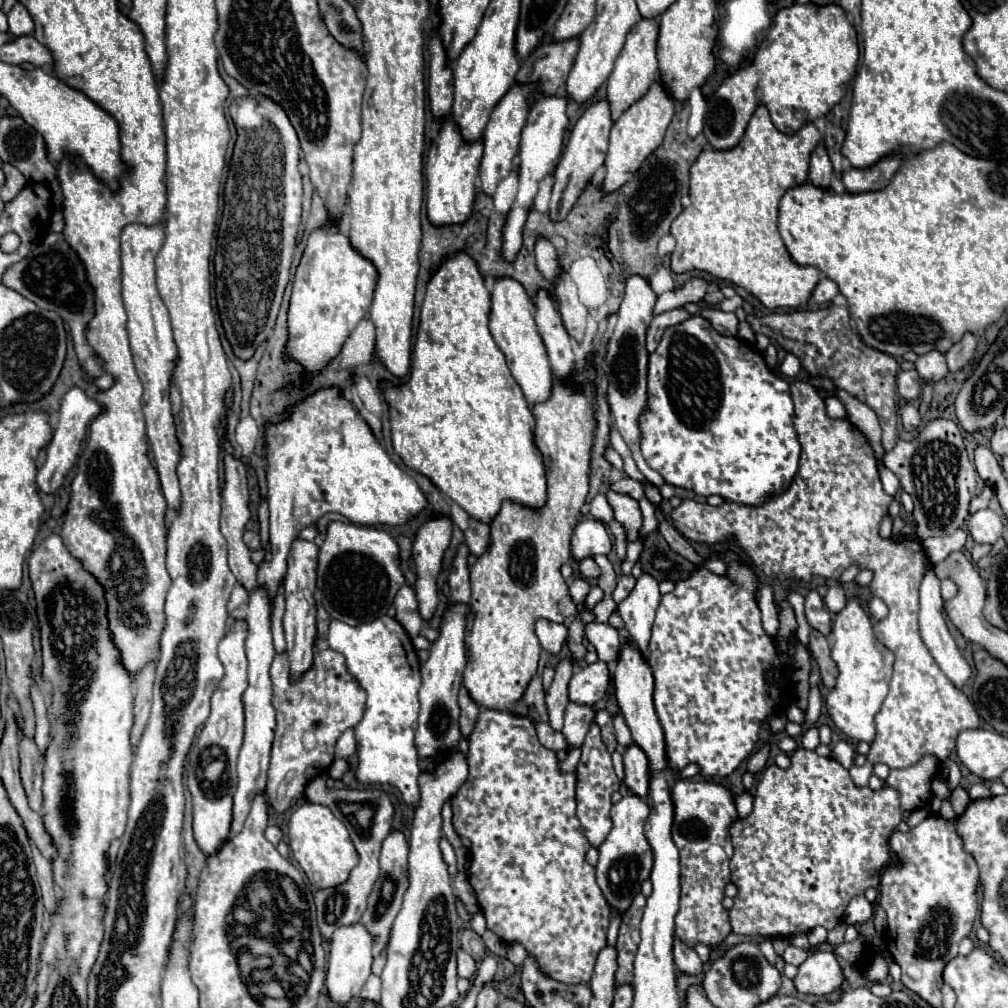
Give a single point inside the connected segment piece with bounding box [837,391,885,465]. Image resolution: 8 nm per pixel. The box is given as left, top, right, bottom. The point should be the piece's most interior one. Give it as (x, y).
(861, 416)

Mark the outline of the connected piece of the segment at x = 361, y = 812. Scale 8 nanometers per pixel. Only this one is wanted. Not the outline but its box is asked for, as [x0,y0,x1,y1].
[305,775,393,941]

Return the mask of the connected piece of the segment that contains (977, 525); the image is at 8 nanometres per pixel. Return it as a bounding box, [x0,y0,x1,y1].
[967,509,1003,545]

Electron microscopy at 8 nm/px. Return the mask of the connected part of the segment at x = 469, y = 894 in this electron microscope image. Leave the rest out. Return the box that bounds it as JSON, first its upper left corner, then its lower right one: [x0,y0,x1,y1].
[453,873,479,913]

